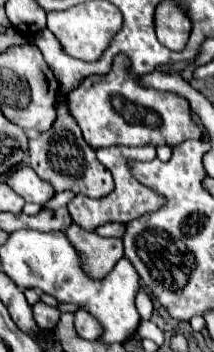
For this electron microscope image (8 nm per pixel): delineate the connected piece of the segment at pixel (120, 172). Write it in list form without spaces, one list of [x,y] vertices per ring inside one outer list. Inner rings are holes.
[[[113,146],[113,148],[101,148],[95,152],[97,160],[111,170],[115,178],[115,190],[109,196],[91,200],[91,198],[73,198],[67,208],[71,212],[71,218],[77,226],[81,226],[87,232],[95,232],[97,226],[103,226],[107,222],[131,222],[135,218],[141,218],[147,212],[153,212],[161,208],[163,198],[159,194],[153,194],[153,190],[145,188],[137,178],[133,178],[129,162],[135,160],[153,160],[155,158],[155,148],[153,146],[139,146],[139,148],[127,148],[127,146]]]

